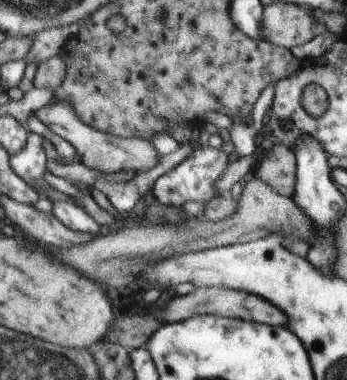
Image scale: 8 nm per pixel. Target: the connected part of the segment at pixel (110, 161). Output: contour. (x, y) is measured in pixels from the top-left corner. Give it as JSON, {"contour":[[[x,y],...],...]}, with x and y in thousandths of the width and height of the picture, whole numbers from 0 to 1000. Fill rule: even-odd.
{"contour":[[[156,263],[98,300],[147,347],[184,363],[216,389],[222,411],[239,432],[280,453],[331,458],[349,447],[378,447],[389,458],[409,455],[447,442],[467,421],[467,408],[452,400],[435,366],[406,361],[363,366],[297,345],[280,347],[274,334],[254,329],[231,305],[222,305],[199,266]]]}

